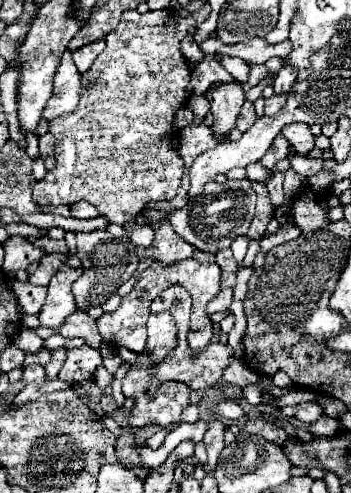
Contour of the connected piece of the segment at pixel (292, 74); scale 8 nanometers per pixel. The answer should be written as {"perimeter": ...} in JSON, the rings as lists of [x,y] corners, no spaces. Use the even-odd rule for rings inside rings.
{"perimeter":[[[283,64],[283,68],[277,72],[275,82],[273,82],[275,94],[287,94],[291,90],[291,86],[295,84],[295,78],[297,78],[297,70],[289,64]]]}

